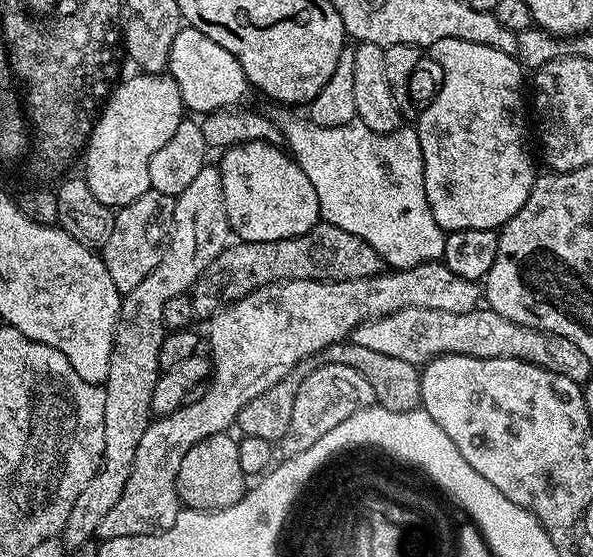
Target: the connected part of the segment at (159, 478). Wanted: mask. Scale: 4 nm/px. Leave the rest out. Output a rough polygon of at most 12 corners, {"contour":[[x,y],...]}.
{"contour":[[442,261],[274,282],[211,322],[211,387],[137,444],[106,540],[181,513],[193,444],[301,360],[401,308],[469,312]]}

